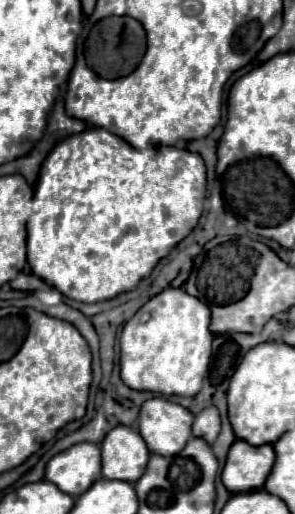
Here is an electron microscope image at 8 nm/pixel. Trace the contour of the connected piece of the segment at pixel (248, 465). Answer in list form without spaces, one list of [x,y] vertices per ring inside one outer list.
[[[242,439],[234,441],[222,471],[222,483],[230,493],[260,491],[274,465],[272,445],[254,447]]]

